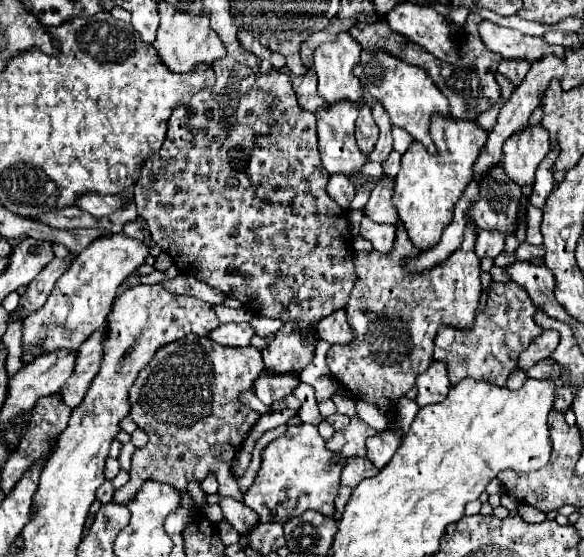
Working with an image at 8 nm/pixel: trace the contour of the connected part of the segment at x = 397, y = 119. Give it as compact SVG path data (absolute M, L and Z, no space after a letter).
M363 51L357 67L353 67L353 75L361 81L367 93L385 107L393 125L405 129L413 139L421 141L425 149L429 149L429 153L435 151L429 135L429 117L433 111L449 115L449 103L445 95L441 95L437 85L427 79L427 73L421 67L409 65L395 55L385 55L385 51L373 51L373 55L369 55L369 51Z

